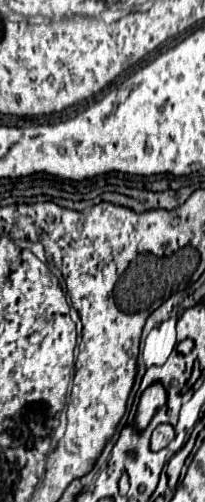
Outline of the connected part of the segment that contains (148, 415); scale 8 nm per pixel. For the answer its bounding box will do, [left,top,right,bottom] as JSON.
[134,381,168,433]

